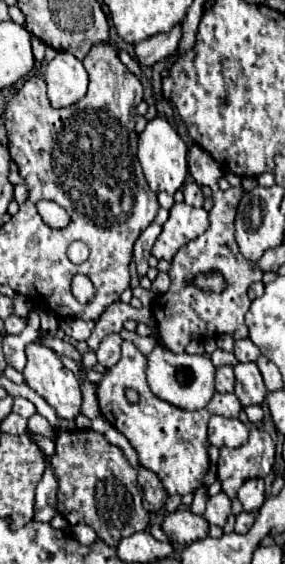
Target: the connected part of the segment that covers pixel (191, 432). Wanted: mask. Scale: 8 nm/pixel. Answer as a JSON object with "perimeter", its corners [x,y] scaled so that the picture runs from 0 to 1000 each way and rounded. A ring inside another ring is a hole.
{"perimeter":[[[435,605],[421,640],[393,654],[379,654],[372,668],[344,679],[351,729],[379,743],[379,750],[400,754],[421,768],[435,768],[442,778],[463,785],[463,793],[484,800],[491,824],[540,835],[561,846],[589,878],[681,874],[709,860],[709,849],[737,828],[730,814],[737,782],[723,775],[737,739],[744,736],[835,739],[849,718],[821,697],[786,700],[758,697],[716,725],[653,729],[611,722],[554,707],[526,693],[505,658],[512,658],[512,633],[470,615],[470,608]],[[442,690],[470,690],[491,700],[491,707],[477,715],[456,715],[442,707]]]}

